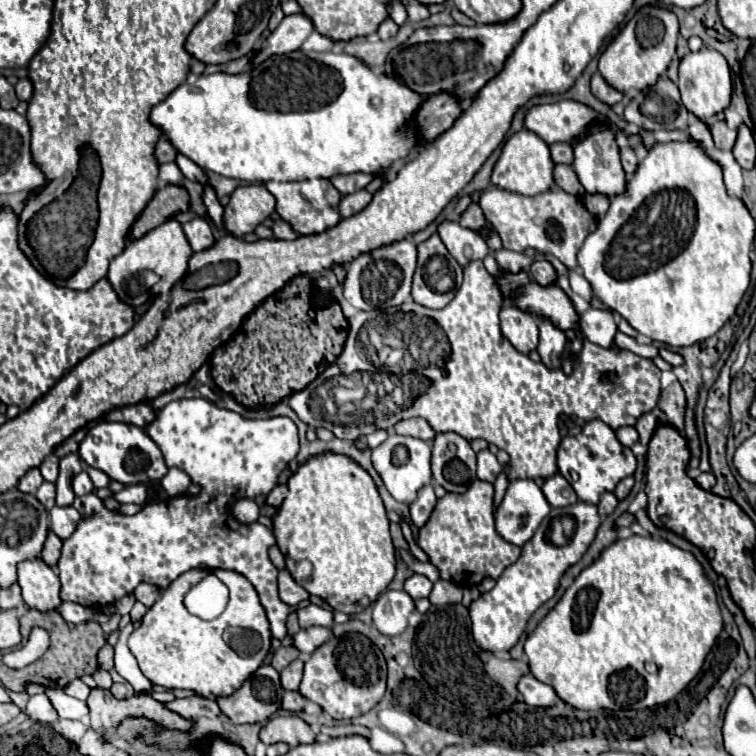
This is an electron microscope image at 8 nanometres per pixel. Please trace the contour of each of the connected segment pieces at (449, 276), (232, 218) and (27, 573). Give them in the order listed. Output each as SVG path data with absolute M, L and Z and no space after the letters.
M438 234L430 236L426 242L418 244L418 268L414 272L414 284L412 284L412 298L414 302L426 306L426 308L444 308L458 292L462 284L462 268L460 264L450 256Z
M264 184L238 186L224 208L224 228L234 236L254 232L254 228L274 212L274 196Z
M22 560L22 564L18 564L18 584L22 588L22 598L28 606L36 608L36 610L54 610L62 600L58 596L60 592L60 580L58 574L44 562L44 560Z

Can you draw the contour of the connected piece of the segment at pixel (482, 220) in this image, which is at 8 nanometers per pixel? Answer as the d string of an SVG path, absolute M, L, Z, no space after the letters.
M472 202L472 204L462 212L459 222L460 226L472 228L474 232L482 232L482 230L486 228L486 224L488 224L488 220L486 220L486 216L484 216L484 212L482 212L482 208L480 208L478 202Z

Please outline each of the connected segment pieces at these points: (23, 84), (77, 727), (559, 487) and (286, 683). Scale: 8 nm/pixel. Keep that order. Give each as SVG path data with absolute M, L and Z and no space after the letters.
M22 78L18 80L16 84L16 94L20 100L30 100L32 98L32 82L28 78Z
M60 719L52 725L54 731L70 742L77 743L88 728L81 721Z
M560 472L544 480L542 492L544 492L546 500L554 508L564 508L564 506L570 506L570 504L574 504L578 500L576 498L576 492L572 490L572 486L568 484L568 480Z
M296 658L294 662L290 662L290 664L280 672L282 686L284 686L286 690L298 690L300 678L302 678L302 668L304 668L304 662Z

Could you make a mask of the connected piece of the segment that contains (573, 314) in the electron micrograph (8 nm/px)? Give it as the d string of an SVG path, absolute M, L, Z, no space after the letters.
M526 272L504 274L502 278L498 278L498 284L502 288L502 294L512 296L518 308L546 316L562 330L578 328L578 312L558 284L544 288L532 282Z

